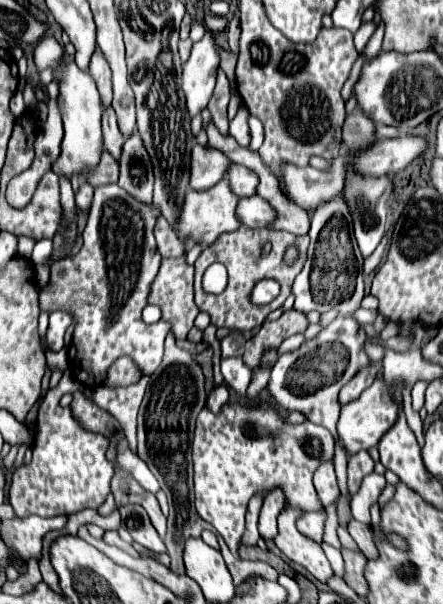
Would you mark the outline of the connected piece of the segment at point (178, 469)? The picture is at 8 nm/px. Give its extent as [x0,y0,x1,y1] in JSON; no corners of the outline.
[138,334,278,586]

